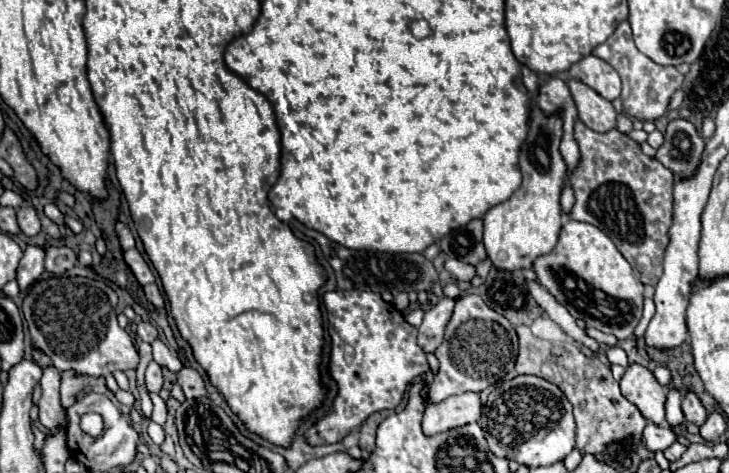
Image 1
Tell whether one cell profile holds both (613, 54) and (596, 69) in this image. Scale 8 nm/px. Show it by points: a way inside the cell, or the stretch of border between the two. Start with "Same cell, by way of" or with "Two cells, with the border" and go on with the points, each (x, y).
Two cells, with the border (592, 53), (594, 56), (608, 62), (620, 75), (621, 96), (619, 98)

